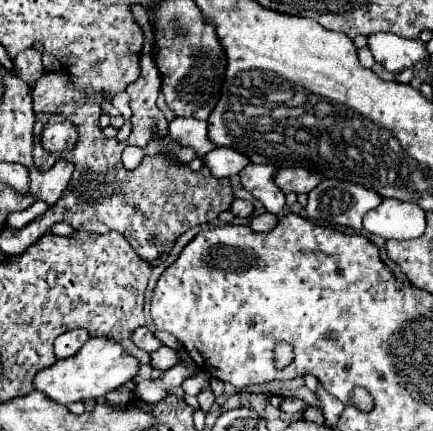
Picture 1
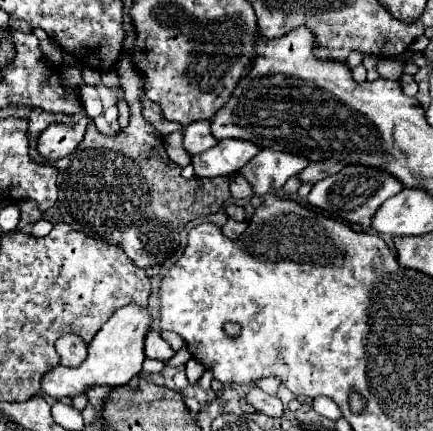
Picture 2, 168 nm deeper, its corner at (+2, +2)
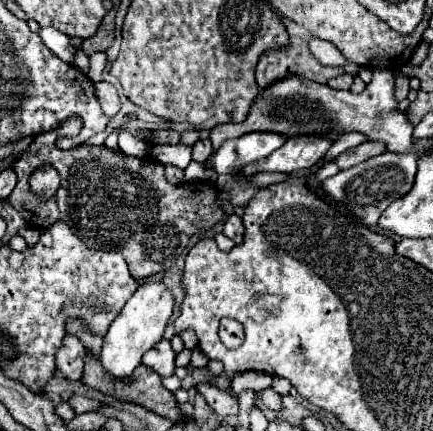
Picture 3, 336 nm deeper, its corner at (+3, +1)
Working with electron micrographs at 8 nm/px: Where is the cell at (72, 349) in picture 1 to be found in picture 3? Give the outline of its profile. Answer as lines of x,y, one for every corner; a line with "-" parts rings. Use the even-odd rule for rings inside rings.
67,334
63,338
63,346
55,354
55,364
57,370
67,378
67,380
79,380
83,374
83,364
85,364
85,346
79,342
77,336

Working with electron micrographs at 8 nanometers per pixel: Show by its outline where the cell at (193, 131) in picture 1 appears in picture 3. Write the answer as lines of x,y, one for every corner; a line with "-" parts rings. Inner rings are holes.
209,138
199,140
199,142
195,142
195,146
193,146
193,160
199,162
199,164
203,164
203,162
211,156
211,152
213,152
211,140
209,140

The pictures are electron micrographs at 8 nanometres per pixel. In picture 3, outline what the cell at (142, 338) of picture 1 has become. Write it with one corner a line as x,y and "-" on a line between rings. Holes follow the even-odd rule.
163,340
157,346
153,346
151,350
147,350
145,356
143,356
143,364
153,368
161,376
173,376
173,372
175,372
175,352
173,352
169,340

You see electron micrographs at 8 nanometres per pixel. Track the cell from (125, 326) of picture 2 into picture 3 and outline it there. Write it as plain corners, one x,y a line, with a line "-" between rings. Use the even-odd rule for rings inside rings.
143,282
137,288
137,292
127,300
125,308
111,322
105,334
105,342
101,350
103,368
115,378
125,378
127,374
131,374
141,364
143,354
151,346
163,340
163,332
173,314
173,308
175,308
175,298
163,282

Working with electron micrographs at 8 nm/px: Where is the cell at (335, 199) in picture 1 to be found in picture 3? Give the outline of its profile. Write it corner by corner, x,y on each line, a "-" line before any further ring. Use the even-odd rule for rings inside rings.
385,152
379,158
371,158
367,162
361,162
359,166
353,166
351,170
343,170
323,182
323,190
337,202
345,202
345,206
357,214
357,218
367,226
377,226
379,216
383,210
397,198
405,196
415,182
417,174
417,154
393,154

